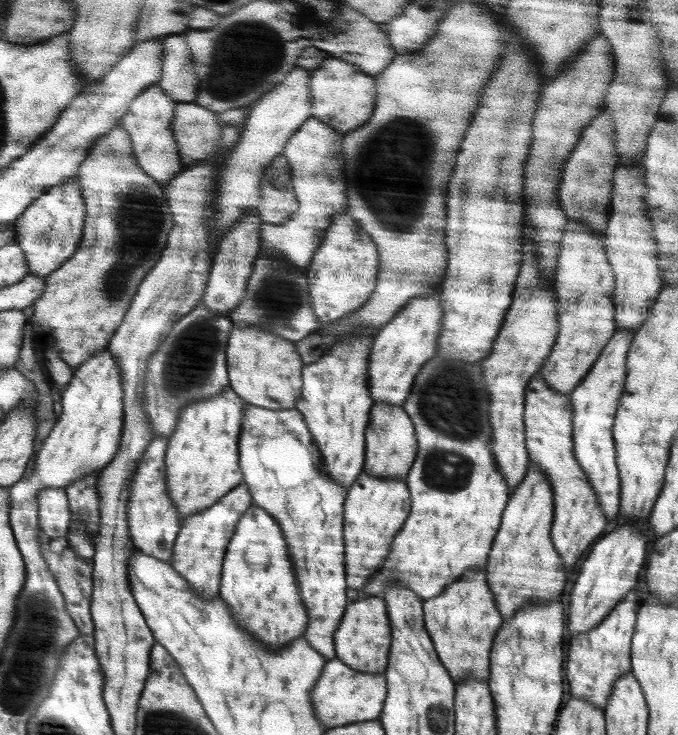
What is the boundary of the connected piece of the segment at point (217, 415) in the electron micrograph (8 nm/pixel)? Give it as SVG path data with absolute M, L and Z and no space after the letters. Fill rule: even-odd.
M229 386L216 397L196 401L184 409L184 414L179 421L178 430L171 437L170 449L167 455L167 473L171 498L179 506L183 520L186 517L196 516L206 509L214 506L236 486L243 483L243 472L239 465L239 439L242 433L244 408L247 402L240 398Z

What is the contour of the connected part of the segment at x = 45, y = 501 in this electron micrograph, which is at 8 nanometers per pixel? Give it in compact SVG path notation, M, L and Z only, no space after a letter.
M49 489L40 496L41 527L50 539L68 537L73 522L72 507L66 489Z

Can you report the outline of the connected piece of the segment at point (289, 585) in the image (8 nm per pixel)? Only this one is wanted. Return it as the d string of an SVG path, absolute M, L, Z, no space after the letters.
M256 504L243 514L228 545L221 596L239 625L258 636L268 649L284 649L308 628L308 611L302 603L284 533L275 517Z

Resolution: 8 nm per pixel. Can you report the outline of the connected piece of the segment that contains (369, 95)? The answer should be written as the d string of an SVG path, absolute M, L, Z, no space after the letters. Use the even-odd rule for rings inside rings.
M329 55L317 69L311 71L311 94L314 98L314 113L312 116L335 127L342 134L350 133L360 125L366 124L376 106L378 85L375 77L367 75L358 65L344 59Z

